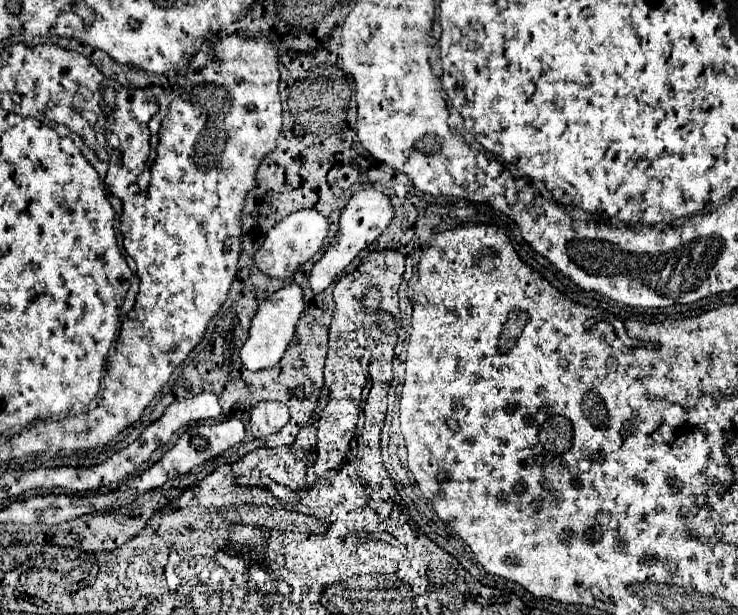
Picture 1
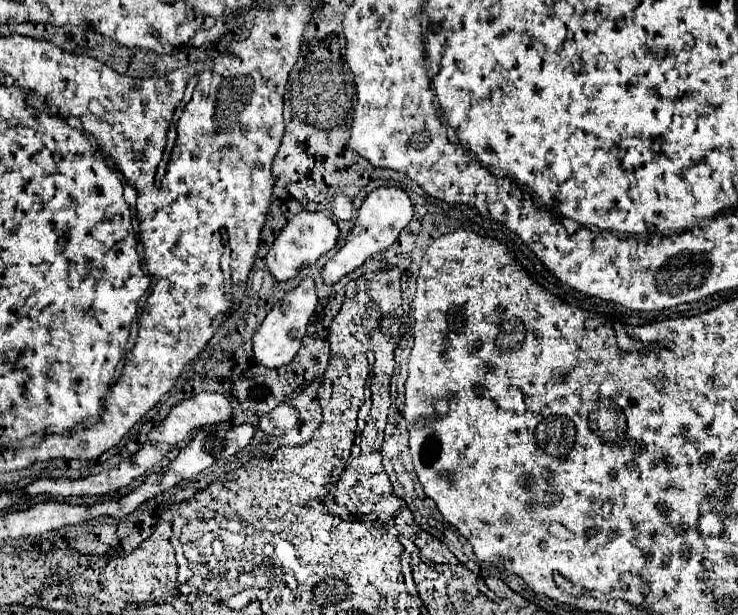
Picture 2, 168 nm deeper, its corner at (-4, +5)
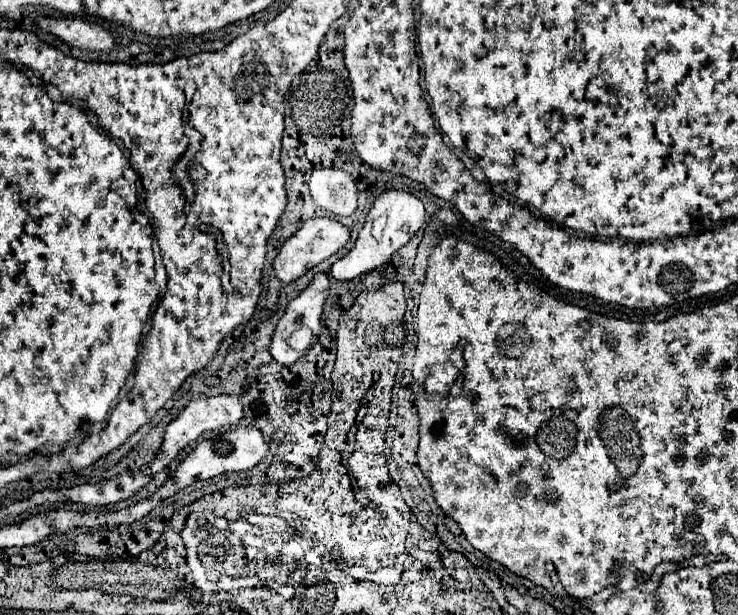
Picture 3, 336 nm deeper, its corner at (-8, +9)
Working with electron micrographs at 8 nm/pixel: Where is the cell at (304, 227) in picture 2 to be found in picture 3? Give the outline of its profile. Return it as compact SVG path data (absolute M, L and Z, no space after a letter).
M319 217L319 219L309 219L301 225L301 229L283 243L279 255L273 261L273 269L275 275L283 281L283 283L291 283L295 279L299 279L303 273L307 273L311 267L319 265L321 261L329 259L331 255L335 255L339 249L343 249L343 245L349 241L349 229L345 225L341 225L335 219L327 219L327 217Z

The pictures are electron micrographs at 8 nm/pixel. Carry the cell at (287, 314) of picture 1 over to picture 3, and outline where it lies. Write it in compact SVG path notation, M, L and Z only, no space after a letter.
M317 273L313 277L311 285L305 291L301 291L287 305L285 315L277 323L277 329L273 333L273 341L271 341L271 347L269 347L269 353L273 355L275 361L279 361L281 365L291 365L317 343L319 333L321 333L321 315L323 315L327 297L329 297L329 277L325 273Z

